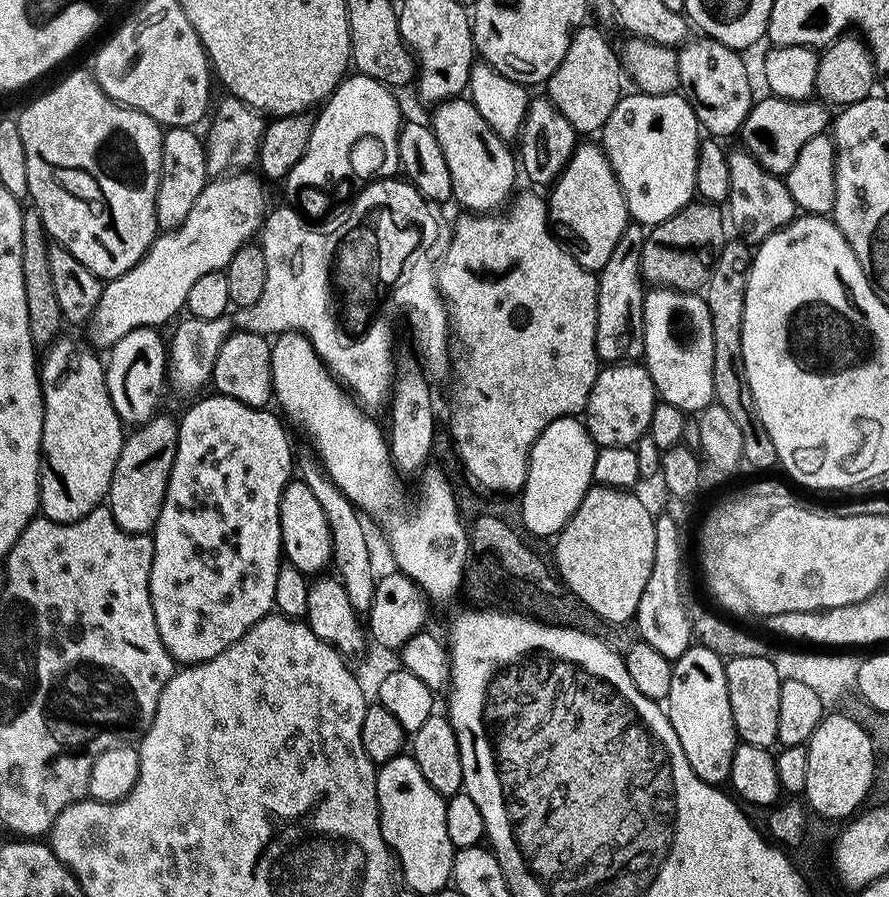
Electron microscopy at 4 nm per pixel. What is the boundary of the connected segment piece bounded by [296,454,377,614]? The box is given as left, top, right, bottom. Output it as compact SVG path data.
M307 454L297 461L297 469L300 478L304 480L310 490L313 491L314 498L318 501L318 506L322 507L322 512L326 516L326 522L331 530L332 542L332 564L337 568L337 577L340 579L346 594L349 595L350 604L354 606L356 612L361 614L369 613L373 597L375 596L377 580L372 576L367 553L367 545L363 532L359 525L359 511L348 498L337 488L337 484L324 472L320 462L313 455Z

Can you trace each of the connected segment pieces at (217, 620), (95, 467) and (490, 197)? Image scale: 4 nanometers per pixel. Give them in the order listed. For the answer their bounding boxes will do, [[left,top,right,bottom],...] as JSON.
[[148,395,294,666],[38,339,126,524],[430,99,518,214]]

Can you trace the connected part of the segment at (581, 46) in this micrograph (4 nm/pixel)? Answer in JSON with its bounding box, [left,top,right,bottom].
[546,26,622,134]

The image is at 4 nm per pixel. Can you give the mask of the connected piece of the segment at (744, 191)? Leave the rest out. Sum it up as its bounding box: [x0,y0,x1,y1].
[726,150,798,246]

